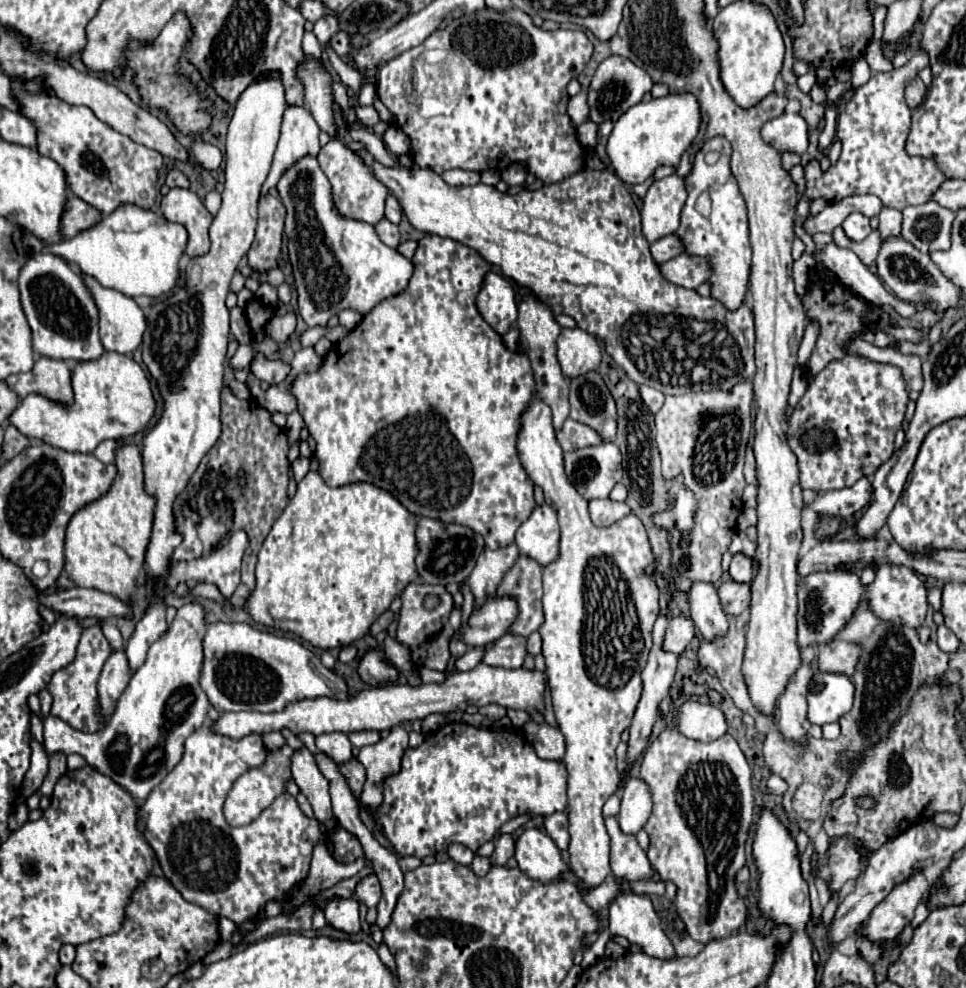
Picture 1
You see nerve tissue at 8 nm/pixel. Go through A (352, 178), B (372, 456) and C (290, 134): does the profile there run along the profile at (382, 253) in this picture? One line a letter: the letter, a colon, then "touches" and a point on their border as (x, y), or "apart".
A: touches (333, 201)
B: touches (397, 293)
C: touches (292, 166)

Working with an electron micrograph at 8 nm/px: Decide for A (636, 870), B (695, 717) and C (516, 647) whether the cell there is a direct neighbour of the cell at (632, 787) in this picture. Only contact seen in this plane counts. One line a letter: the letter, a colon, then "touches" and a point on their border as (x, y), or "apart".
A: touches (621, 829)
B: apart
C: apart

